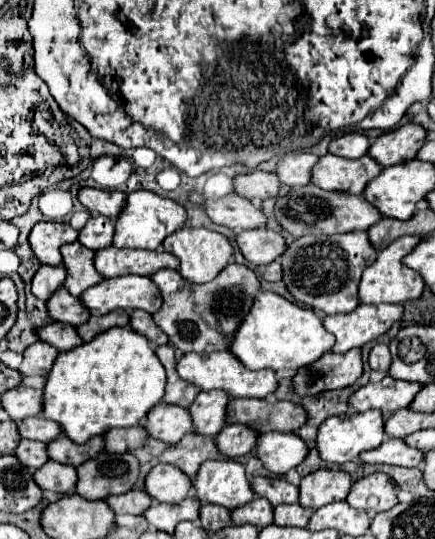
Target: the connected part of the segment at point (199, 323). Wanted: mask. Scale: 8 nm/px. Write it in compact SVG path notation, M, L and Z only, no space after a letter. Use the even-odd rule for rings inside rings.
M227 265L213 281L205 285L187 285L173 269L159 269L151 275L163 295L163 305L153 313L155 325L169 337L169 343L183 353L225 351L231 335L249 311L255 295L261 291L259 281L245 265Z

